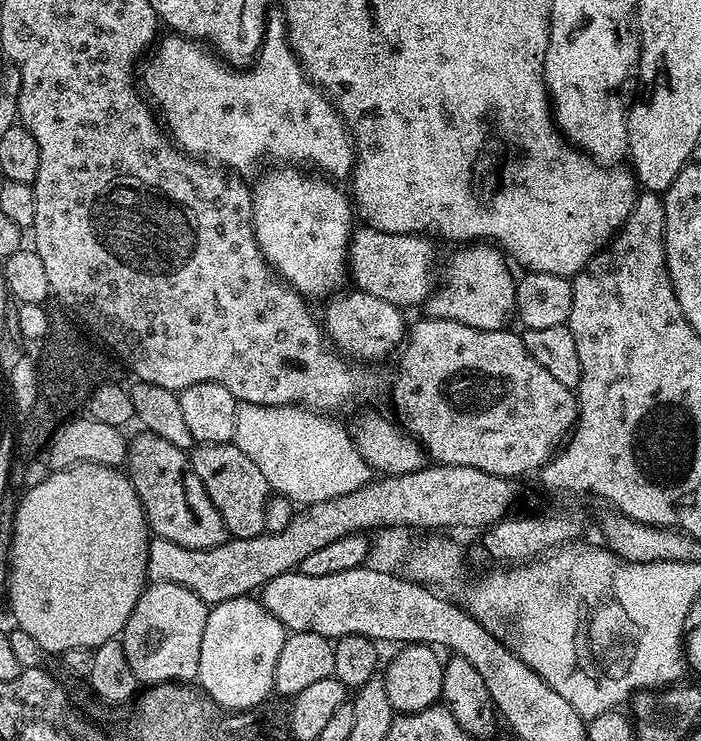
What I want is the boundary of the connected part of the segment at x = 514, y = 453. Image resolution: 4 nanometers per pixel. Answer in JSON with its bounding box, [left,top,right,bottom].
[392,316,578,478]

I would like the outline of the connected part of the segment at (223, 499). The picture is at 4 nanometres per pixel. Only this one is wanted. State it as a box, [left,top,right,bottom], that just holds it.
[190,442,270,540]

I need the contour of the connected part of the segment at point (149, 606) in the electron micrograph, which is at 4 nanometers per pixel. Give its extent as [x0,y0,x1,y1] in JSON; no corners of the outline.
[122,580,209,685]

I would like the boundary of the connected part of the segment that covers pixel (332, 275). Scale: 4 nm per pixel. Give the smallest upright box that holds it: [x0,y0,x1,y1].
[252,166,354,297]

